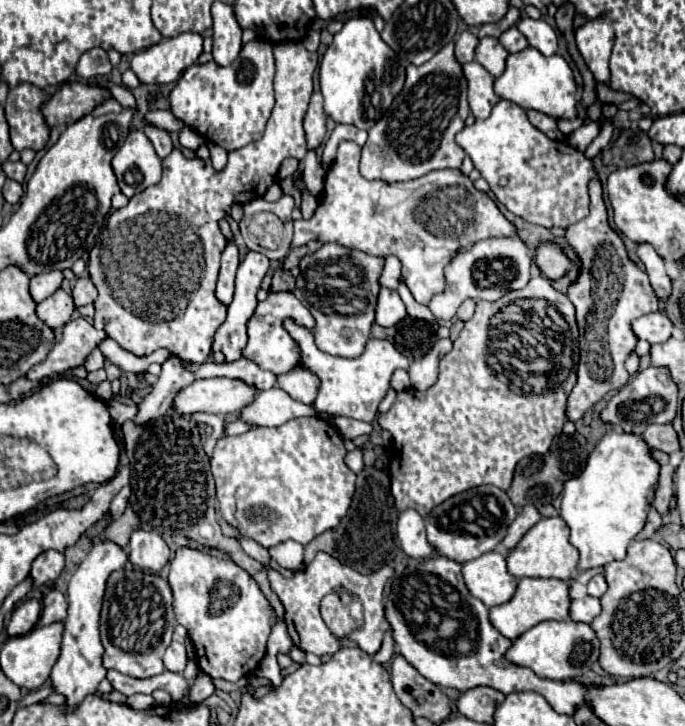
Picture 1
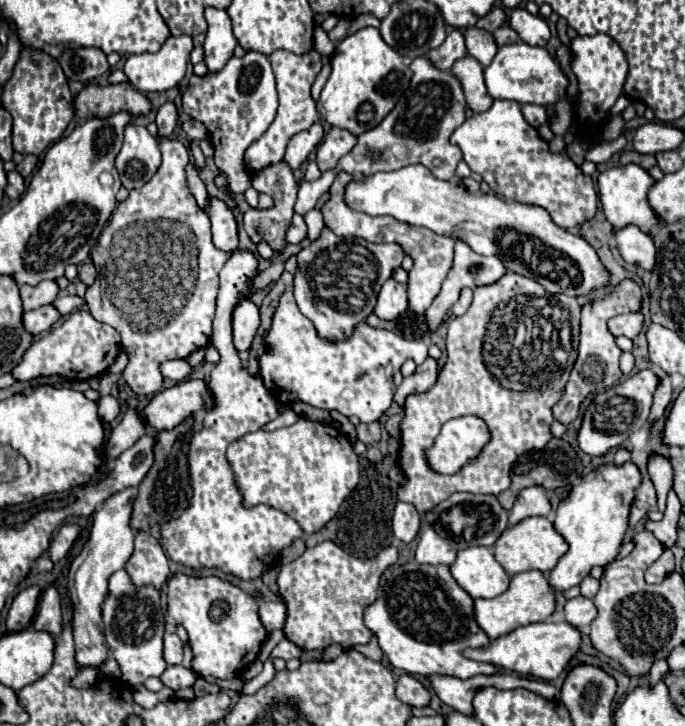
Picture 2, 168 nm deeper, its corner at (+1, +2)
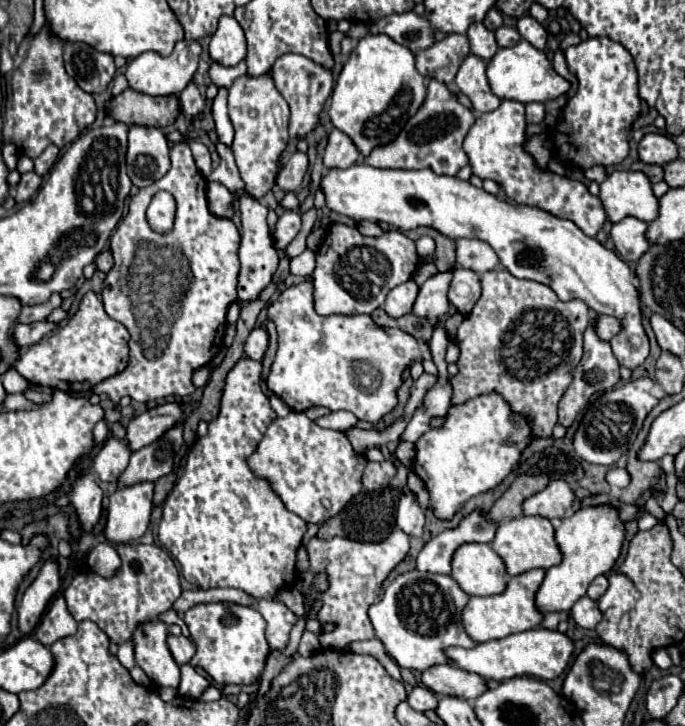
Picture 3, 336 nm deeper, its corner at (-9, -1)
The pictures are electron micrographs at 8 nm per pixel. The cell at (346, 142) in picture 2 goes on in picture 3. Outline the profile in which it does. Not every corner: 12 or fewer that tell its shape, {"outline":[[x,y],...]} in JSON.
{"outline":[[333,129],[323,155],[329,169],[347,169],[361,157],[339,129]]}

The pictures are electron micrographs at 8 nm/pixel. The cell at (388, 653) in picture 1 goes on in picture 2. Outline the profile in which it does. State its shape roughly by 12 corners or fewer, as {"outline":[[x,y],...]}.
{"outline":[[375,636],[367,644],[357,644],[361,654],[379,662],[383,658]]}

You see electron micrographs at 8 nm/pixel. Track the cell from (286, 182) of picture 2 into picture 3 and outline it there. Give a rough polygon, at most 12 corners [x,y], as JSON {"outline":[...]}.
{"outline":[[295,151],[279,169],[275,185],[287,193],[301,187],[307,155]]}

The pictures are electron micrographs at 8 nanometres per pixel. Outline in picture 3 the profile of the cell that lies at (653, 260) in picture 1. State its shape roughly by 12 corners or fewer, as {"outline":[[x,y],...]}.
{"outline":[[627,217],[613,225],[621,259],[637,263],[649,251],[647,223]]}

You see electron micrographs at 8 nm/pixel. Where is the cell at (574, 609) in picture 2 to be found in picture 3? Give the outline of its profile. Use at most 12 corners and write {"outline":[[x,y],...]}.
{"outline":[[581,597],[571,617],[583,629],[595,629],[603,619],[597,601]]}

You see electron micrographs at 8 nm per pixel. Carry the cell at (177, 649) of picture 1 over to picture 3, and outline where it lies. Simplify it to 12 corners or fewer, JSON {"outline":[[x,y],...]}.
{"outline":[[175,635],[167,637],[177,665],[189,663],[195,645]]}

